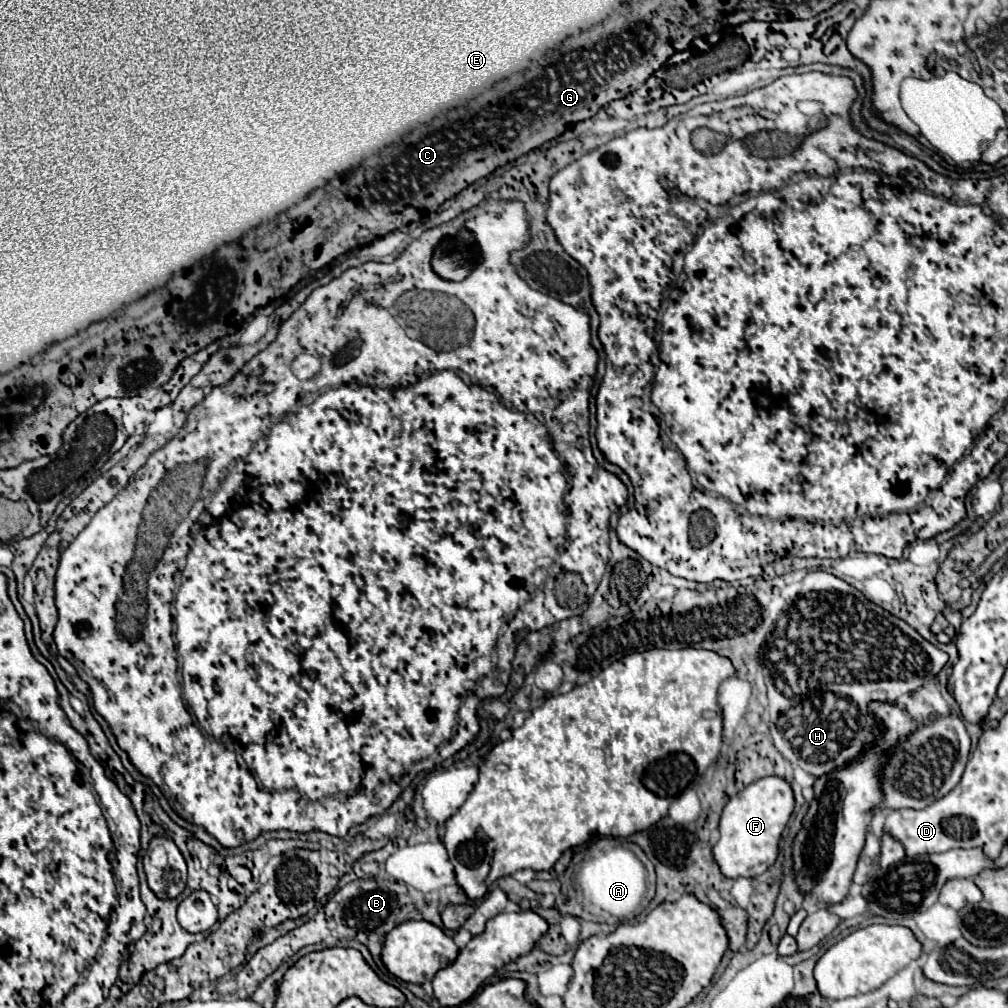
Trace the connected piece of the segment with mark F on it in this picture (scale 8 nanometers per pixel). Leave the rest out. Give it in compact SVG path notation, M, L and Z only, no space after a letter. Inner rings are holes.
M766 776L746 786L726 804L720 818L720 840L712 848L720 872L726 878L758 876L768 870L778 858L780 836L794 810L794 792L784 778Z

